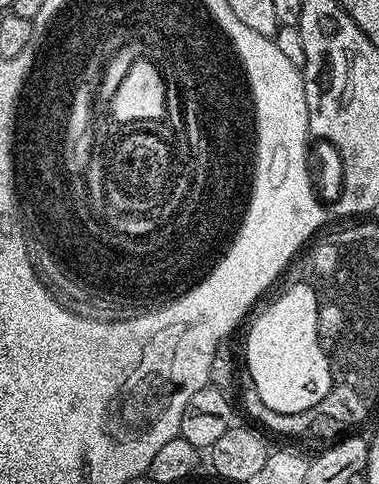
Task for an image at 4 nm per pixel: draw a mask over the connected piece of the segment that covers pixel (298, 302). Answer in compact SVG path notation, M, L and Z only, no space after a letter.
M295 287L295 291L280 290L276 295L276 299L255 320L250 320L245 369L253 377L253 384L269 409L277 413L301 413L313 409L327 392L327 363L323 360L323 351L319 351L319 343L315 343L315 299L311 299L307 287Z

